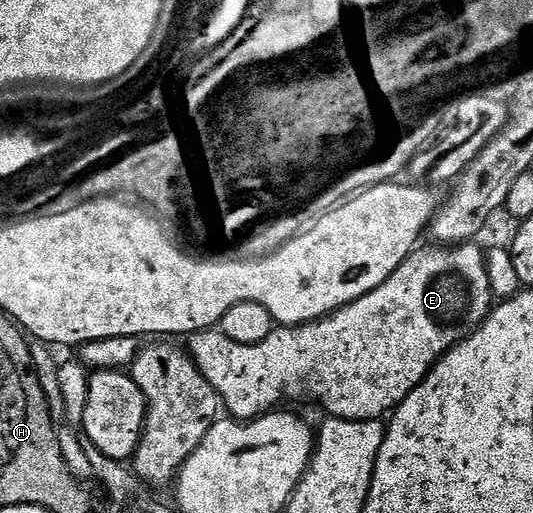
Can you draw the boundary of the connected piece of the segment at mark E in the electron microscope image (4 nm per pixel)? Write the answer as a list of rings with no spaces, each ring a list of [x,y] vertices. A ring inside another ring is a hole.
[[[432,244],[429,247],[429,250],[423,250],[423,248],[413,250],[408,255],[407,260],[382,285],[374,288],[366,296],[346,304],[341,310],[334,311],[333,314],[316,319],[315,322],[306,322],[303,326],[280,326],[279,328],[274,328],[270,332],[270,336],[266,336],[266,340],[262,340],[253,346],[243,346],[237,342],[232,342],[216,328],[202,330],[200,333],[191,335],[187,339],[186,349],[191,354],[192,359],[195,360],[197,368],[200,369],[200,375],[218,392],[223,409],[237,420],[251,420],[260,417],[261,414],[275,411],[279,407],[276,406],[279,402],[284,402],[287,398],[296,398],[299,394],[309,394],[314,401],[321,402],[328,409],[327,413],[334,418],[362,420],[363,422],[375,422],[383,419],[385,416],[391,415],[400,402],[406,400],[406,396],[410,396],[410,392],[414,392],[414,388],[418,388],[418,384],[422,384],[422,380],[428,375],[432,365],[447,350],[453,350],[462,339],[474,334],[479,326],[488,319],[489,314],[494,309],[490,276],[486,276],[486,260],[484,259],[485,251],[483,249],[479,250],[476,244],[461,244],[458,246]]]

